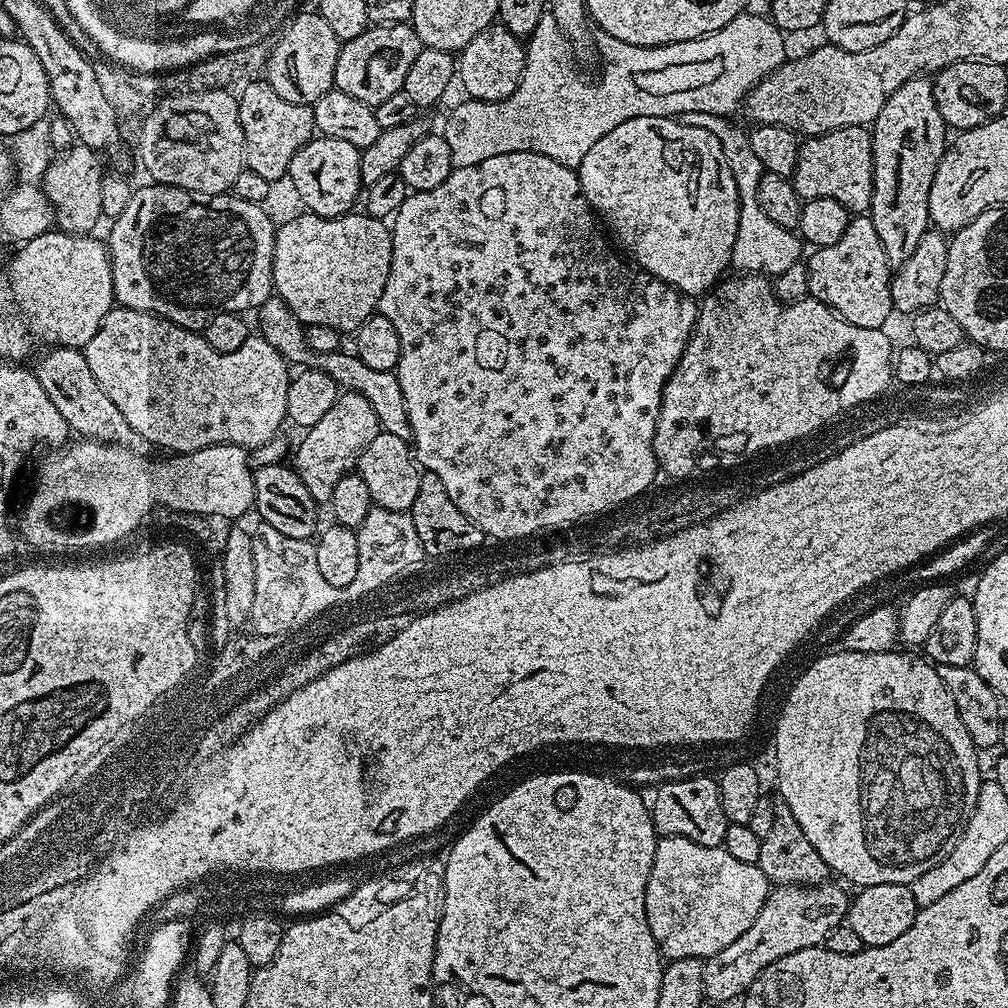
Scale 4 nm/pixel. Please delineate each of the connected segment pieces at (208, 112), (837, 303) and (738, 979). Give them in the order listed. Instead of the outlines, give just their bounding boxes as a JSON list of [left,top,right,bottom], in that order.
[[140,88,246,196],[806,214,894,328],[702,883,850,1004]]

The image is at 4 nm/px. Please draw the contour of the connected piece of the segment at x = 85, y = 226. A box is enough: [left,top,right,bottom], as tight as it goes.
[42,142,105,236]

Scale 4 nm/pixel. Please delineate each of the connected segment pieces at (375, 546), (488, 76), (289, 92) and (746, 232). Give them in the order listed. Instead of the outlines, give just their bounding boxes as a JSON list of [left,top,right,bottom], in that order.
[[248,506,426,638],[458,22,526,102],[266,11,342,105],[678,112,802,278]]

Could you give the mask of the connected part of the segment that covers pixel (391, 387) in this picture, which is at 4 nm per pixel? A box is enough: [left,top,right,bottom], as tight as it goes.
[255,294,411,440]

